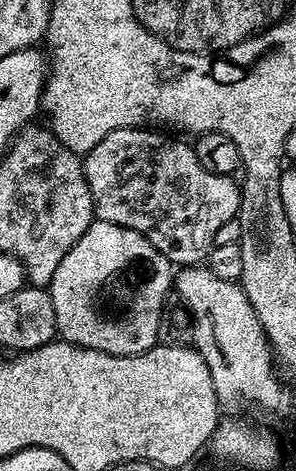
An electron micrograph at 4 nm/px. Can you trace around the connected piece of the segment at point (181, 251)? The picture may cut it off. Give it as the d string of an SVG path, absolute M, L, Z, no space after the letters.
M148 128L111 130L99 146L84 153L83 163L96 219L135 230L174 266L197 266L212 250L217 231L235 219L241 205L241 189L233 176L211 174L211 170L199 162L196 147L181 140L184 139Z

